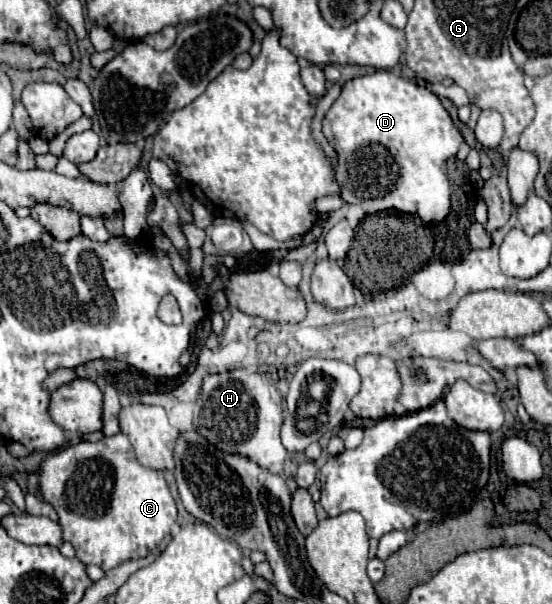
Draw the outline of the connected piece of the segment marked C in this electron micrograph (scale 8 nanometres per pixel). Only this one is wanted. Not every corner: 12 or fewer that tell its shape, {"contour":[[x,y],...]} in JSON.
{"contour":[[124,433],[40,463],[64,541],[104,571],[170,535],[164,473]]}

